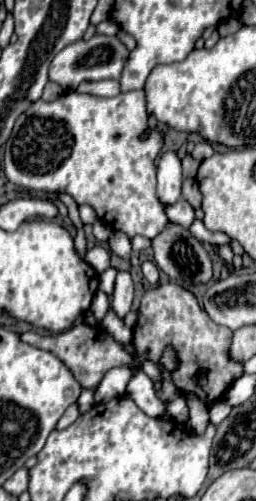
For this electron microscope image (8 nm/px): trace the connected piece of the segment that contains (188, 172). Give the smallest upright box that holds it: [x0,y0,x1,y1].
[183,156,199,178]

